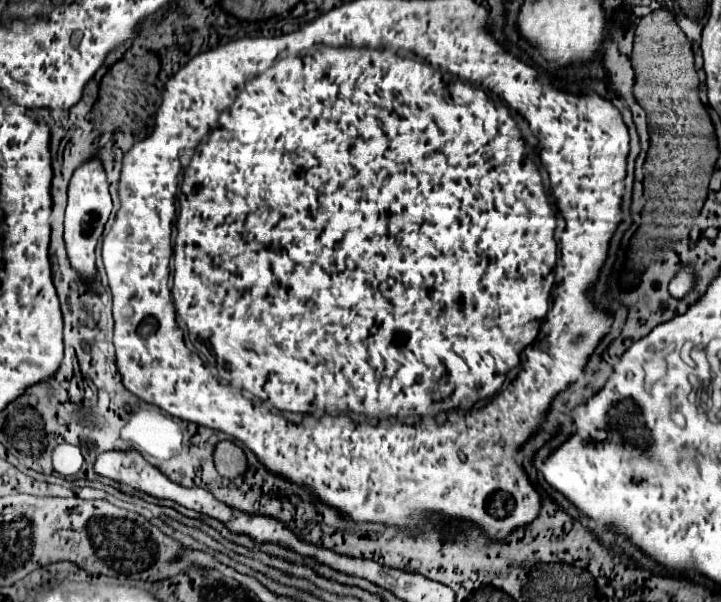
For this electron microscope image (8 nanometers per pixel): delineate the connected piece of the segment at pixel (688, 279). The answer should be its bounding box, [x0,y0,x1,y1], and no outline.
[669,265,695,297]

